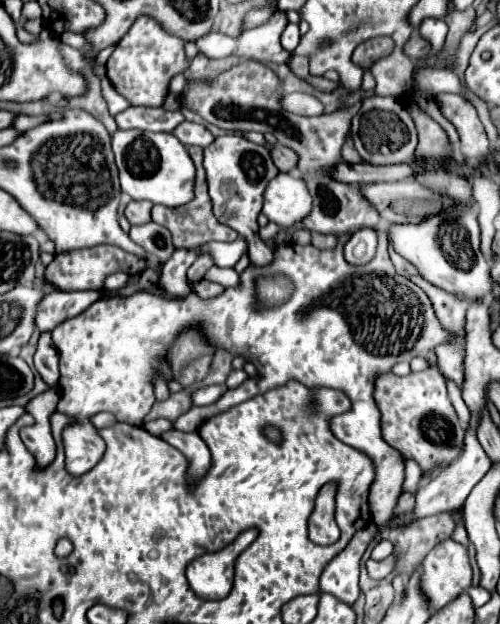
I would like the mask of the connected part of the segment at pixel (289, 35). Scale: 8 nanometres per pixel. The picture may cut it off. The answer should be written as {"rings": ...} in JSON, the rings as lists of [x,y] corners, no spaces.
{"rings":[[[288,23],[286,29],[284,29],[284,33],[282,33],[282,47],[292,53],[298,47],[298,41],[300,41],[298,23]]]}

